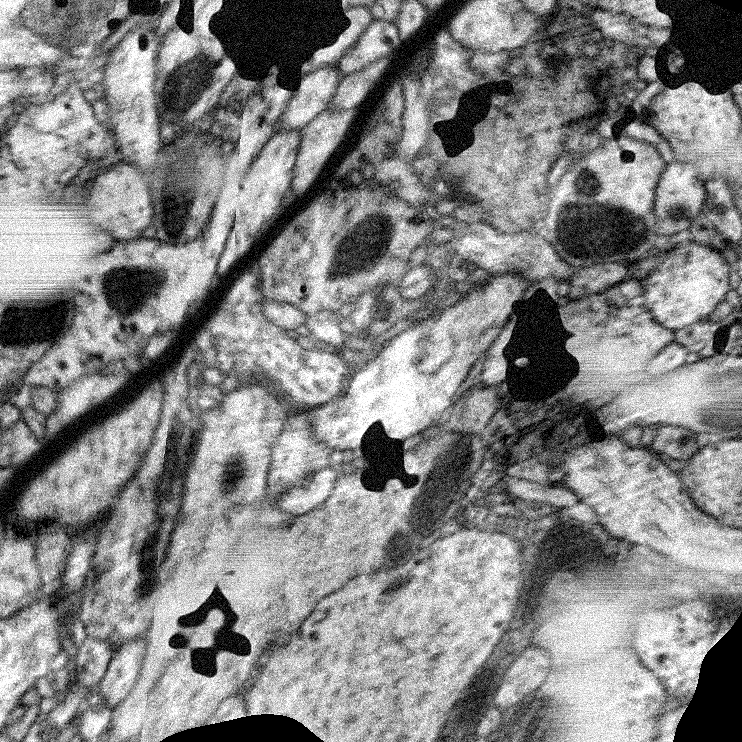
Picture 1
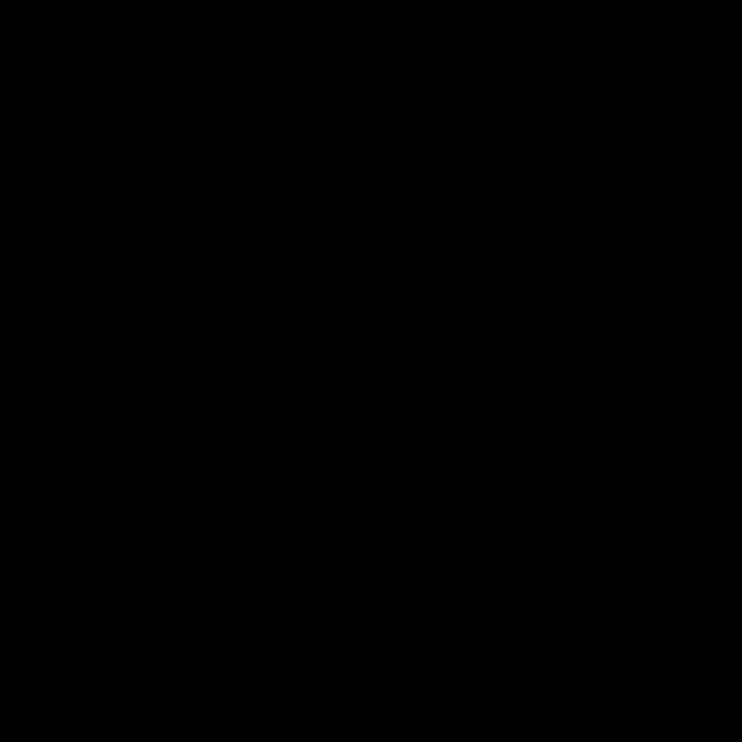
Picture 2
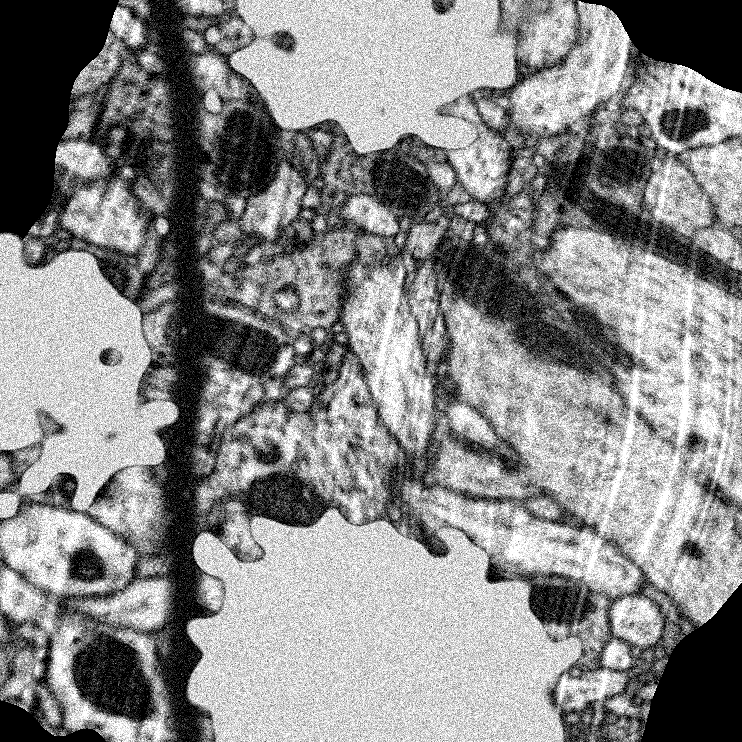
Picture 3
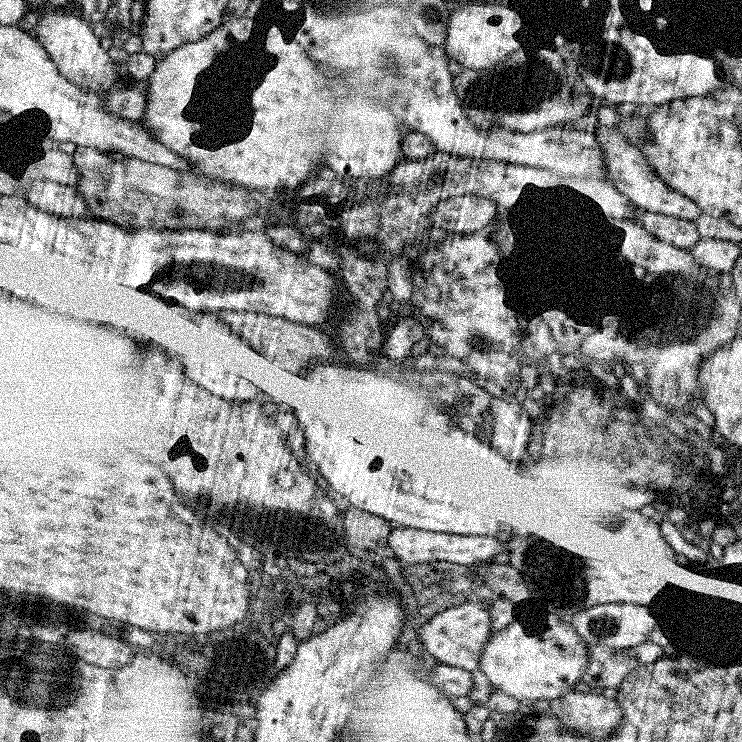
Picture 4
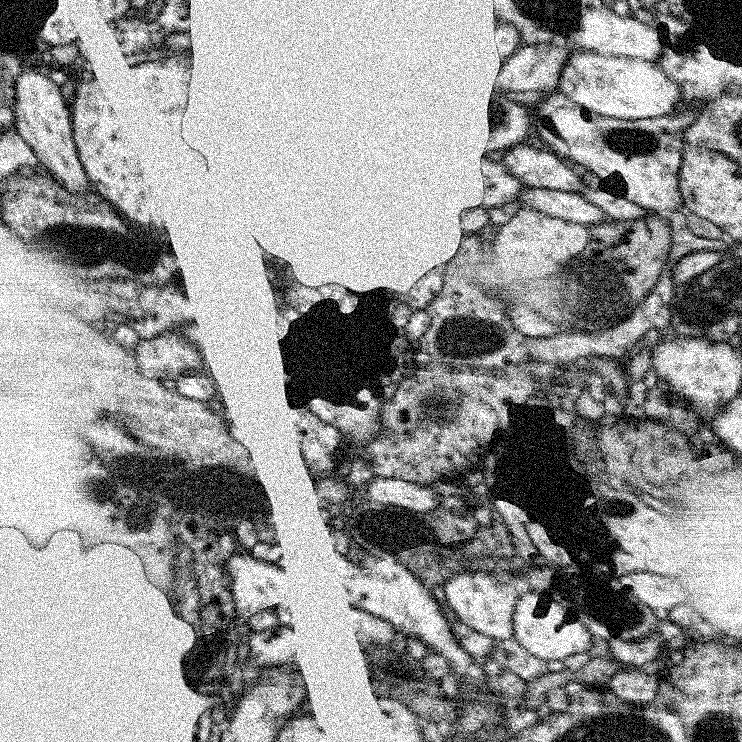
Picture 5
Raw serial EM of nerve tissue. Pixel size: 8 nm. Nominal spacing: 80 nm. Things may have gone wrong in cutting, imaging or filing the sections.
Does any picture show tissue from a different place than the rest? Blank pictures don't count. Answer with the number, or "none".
none

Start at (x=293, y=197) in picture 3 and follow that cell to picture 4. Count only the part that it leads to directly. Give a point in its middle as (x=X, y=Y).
(x=512, y=427)

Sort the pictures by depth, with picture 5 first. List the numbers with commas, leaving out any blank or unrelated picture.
5, 3, 1, 4

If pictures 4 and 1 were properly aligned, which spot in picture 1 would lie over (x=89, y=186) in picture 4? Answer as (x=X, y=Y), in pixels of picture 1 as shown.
(x=120, y=618)

